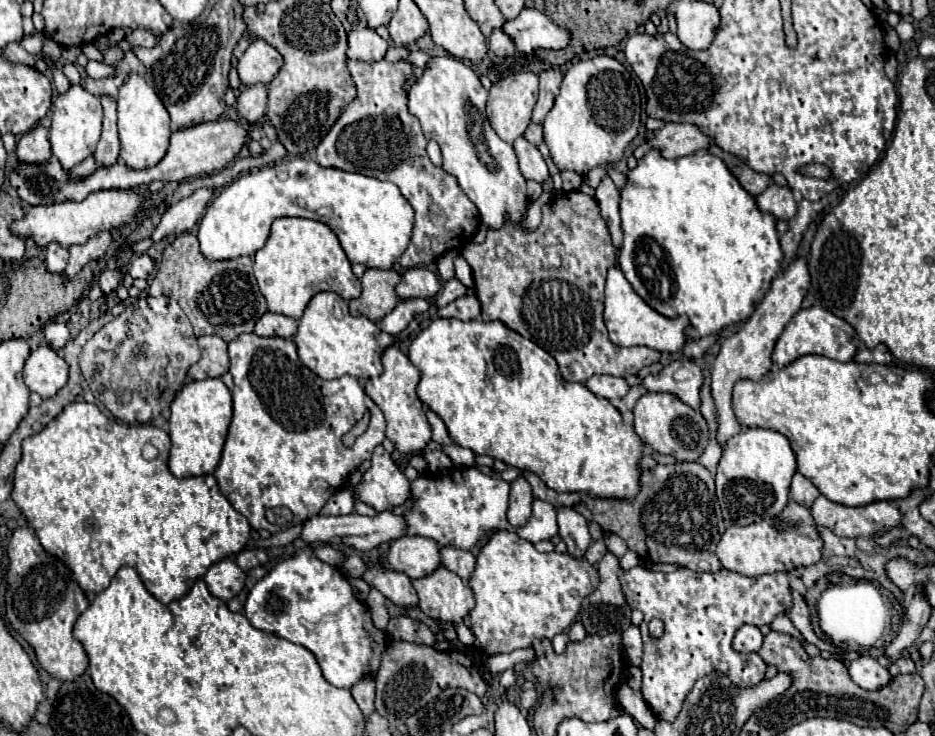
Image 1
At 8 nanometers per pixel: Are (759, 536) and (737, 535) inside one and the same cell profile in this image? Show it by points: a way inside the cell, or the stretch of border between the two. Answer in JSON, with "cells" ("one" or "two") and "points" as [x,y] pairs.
{"cells":"one","points":[[749,531]]}

